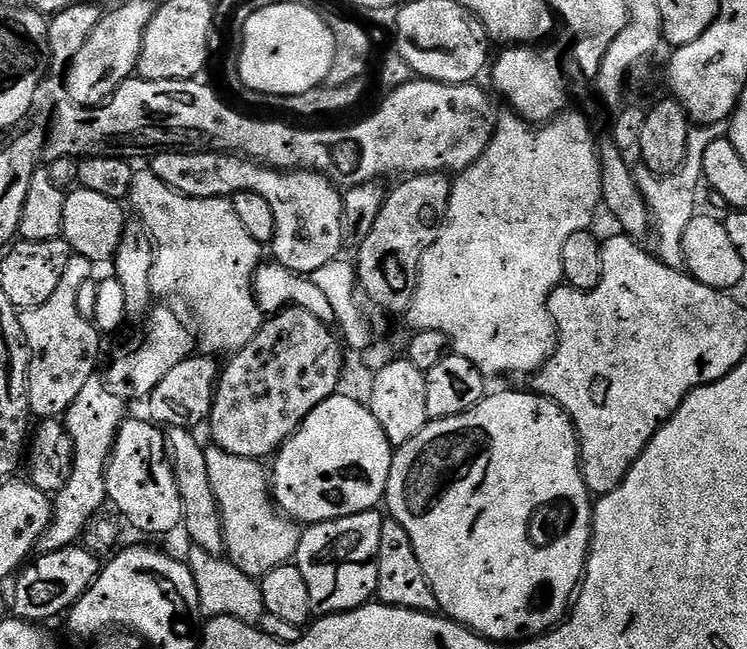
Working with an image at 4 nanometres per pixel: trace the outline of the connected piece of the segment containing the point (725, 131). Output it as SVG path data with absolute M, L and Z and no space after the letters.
M719 120L711 126L696 126L688 133L688 153L686 162L677 172L669 176L655 176L653 172L640 170L635 173L636 185L644 196L648 207L651 227L656 232L656 248L658 259L668 268L683 269L685 267L682 238L686 234L686 226L698 215L696 208L696 187L702 184L704 174L704 155L710 142L725 139L729 135L728 120Z

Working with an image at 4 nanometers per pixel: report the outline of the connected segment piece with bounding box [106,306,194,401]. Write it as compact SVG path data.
M153 307L146 317L148 325L144 328L144 337L137 348L129 350L125 356L120 356L112 364L106 380L119 395L143 401L178 362L182 362L194 352L194 332L180 321L180 316L172 308Z

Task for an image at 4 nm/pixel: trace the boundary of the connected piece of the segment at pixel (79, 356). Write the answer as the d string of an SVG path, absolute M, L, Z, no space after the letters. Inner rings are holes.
M73 254L51 298L42 302L42 306L26 308L19 313L20 329L24 335L24 343L28 345L28 411L40 420L63 417L64 413L70 410L74 398L78 398L82 386L86 386L86 382L90 382L97 375L100 332L95 328L97 325L93 321L78 314L78 289L81 288L82 282L93 279L92 268L93 261Z

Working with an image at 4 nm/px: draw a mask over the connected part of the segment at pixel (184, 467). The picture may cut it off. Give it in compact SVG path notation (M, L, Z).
M168 428L168 456L178 482L178 494L182 494L183 531L188 531L191 543L215 556L225 551L224 523L220 517L218 498L214 498L214 486L210 486L210 470L206 466L205 445L196 441L197 433L186 428Z

